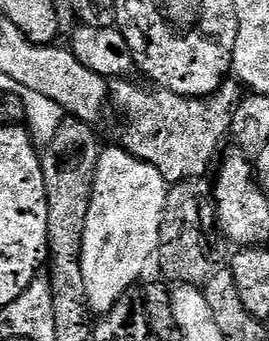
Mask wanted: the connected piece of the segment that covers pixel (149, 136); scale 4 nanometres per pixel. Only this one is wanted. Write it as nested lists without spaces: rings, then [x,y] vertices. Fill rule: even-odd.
[[[114,78],[108,83],[111,103],[128,112],[120,128],[119,147],[142,163],[154,166],[169,185],[207,177],[212,159],[213,164],[217,159],[220,143],[231,133],[232,115],[242,99],[241,85],[229,78],[211,96],[189,98],[167,90],[155,96],[132,82],[128,78]]]

